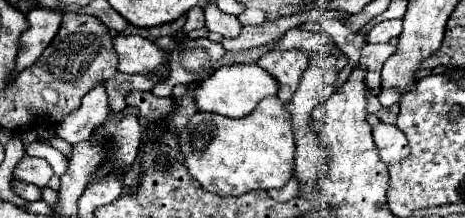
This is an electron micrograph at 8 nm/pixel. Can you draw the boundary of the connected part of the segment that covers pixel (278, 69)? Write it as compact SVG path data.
M301 49L269 51L269 53L265 53L257 61L257 65L263 67L265 71L269 71L279 81L279 93L277 93L277 97L283 103L287 103L289 97L293 97L293 93L299 87L299 79L301 79L303 71L309 65L309 57Z

